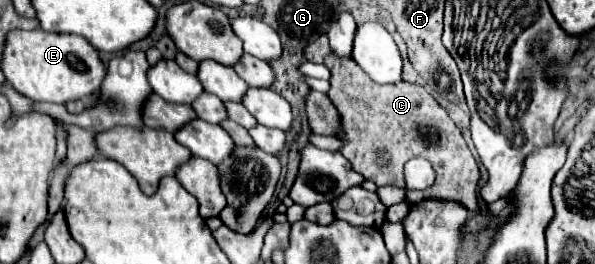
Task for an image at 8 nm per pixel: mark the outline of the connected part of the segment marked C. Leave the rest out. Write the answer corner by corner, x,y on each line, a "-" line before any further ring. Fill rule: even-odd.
327,35
317,37
313,43
309,43
303,49
303,55
307,61
313,63
323,63
329,71
331,71
331,87
327,91
327,97
331,99
331,103
337,107
339,115
341,115
341,131
337,133
337,137
341,139
341,149
339,153
353,165
353,169
357,173
361,173
365,179
375,181
375,185
397,185
399,189
405,191
405,199
407,203
415,203
421,199
429,199
429,197
441,197
441,199
453,199
459,201
467,211
477,211
477,179
479,179
479,171
477,171
477,161
473,159
471,151
467,149
467,143
463,139
463,135
459,133
459,129
455,127
455,123
451,121
451,117
447,115
447,111
421,87
421,85
413,85
407,81
401,83
389,83
389,85
379,85
373,83
365,71
361,71
361,67
357,67
357,63
353,63
351,57
337,57
331,47
329,47
329,39
-
377,149
385,149
391,155
391,165
387,167
379,167
373,163
373,153
-
413,157
425,157
429,159
429,163
435,169
435,183
423,191
409,191
405,187
405,179
403,179
403,165
413,159

